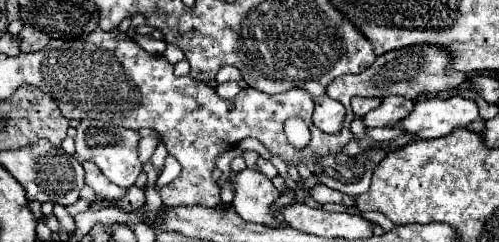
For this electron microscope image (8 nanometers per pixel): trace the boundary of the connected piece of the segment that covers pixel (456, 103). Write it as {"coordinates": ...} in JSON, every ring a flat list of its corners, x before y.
{"coordinates":[[451,96,451,98,429,98,423,102,417,102,413,112,396,127,382,127,382,128,366,128,365,134,368,138,375,142,391,141,403,134,403,132,411,132,417,138,423,140,433,140,433,138,441,138,451,134,455,128,465,128,471,122,475,122,479,118,479,106,475,100,471,98,461,98,461,96]]}

